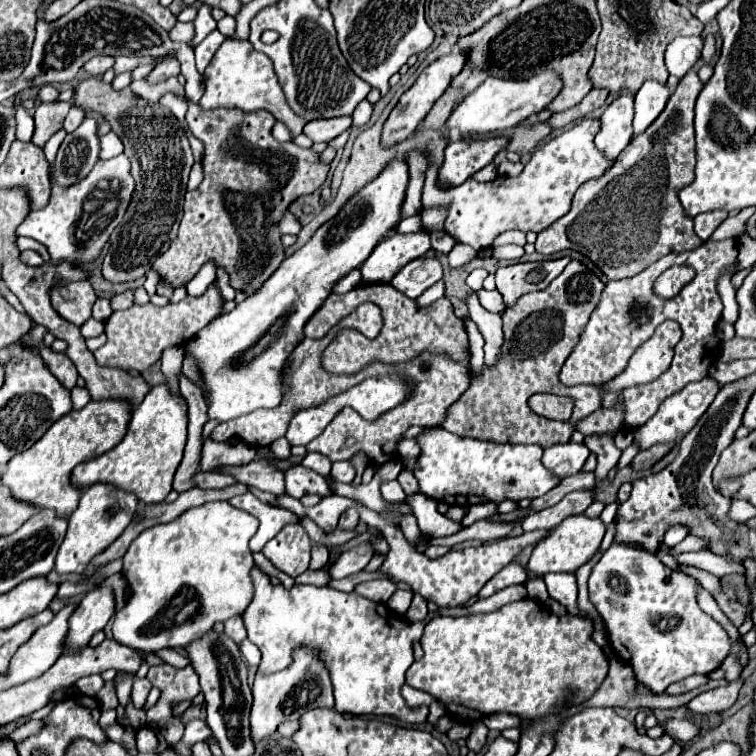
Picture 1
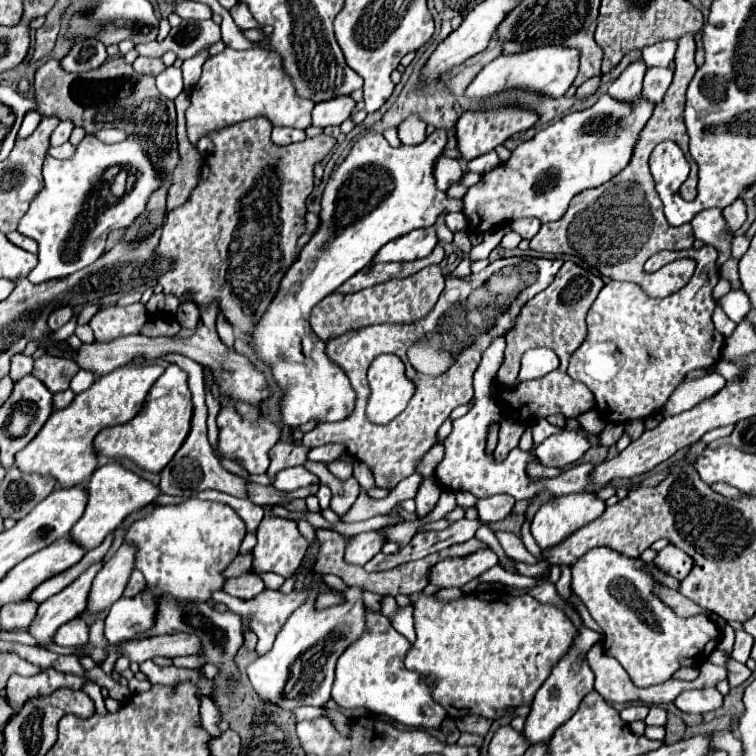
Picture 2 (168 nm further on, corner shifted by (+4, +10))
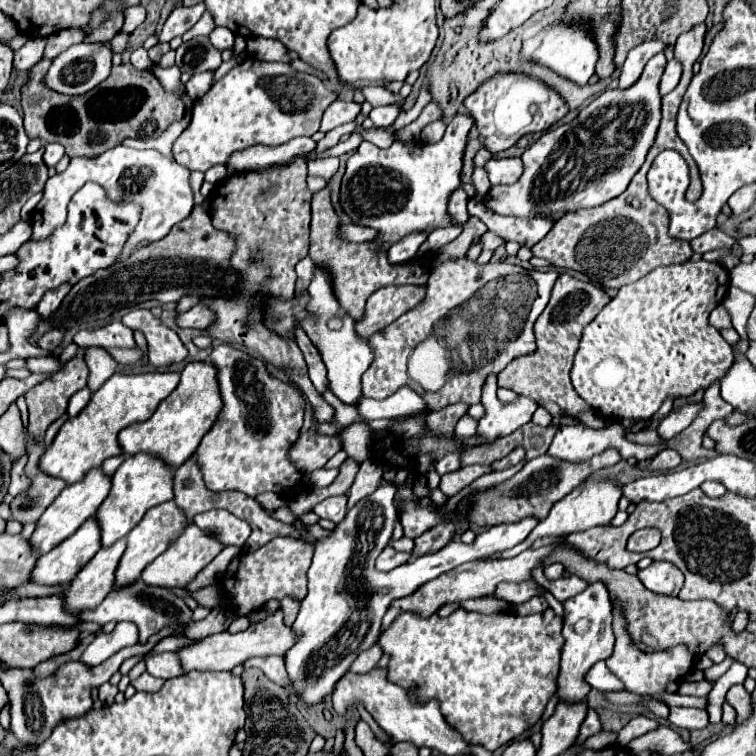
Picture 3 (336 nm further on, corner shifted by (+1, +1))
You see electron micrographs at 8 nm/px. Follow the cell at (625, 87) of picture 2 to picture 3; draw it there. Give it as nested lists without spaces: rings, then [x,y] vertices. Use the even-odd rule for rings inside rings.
[[[646,40],[640,46],[636,46],[632,52],[628,52],[628,58],[622,66],[620,72],[620,88],[624,86],[632,86],[632,82],[636,82],[636,78],[642,74],[646,62],[656,56],[658,52],[664,50],[664,42],[662,40]]]

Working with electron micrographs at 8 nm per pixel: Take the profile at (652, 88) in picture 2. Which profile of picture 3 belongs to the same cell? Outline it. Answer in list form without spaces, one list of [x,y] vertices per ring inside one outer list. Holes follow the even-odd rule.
[[[672,58],[666,66],[666,72],[664,72],[662,82],[660,82],[660,94],[662,96],[666,96],[672,88],[676,88],[676,84],[680,82],[680,74],[682,74],[682,64],[680,64],[680,60]]]

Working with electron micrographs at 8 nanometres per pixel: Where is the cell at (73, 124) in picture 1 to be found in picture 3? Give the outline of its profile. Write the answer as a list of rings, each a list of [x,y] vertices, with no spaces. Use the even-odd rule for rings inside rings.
[[[46,144],[44,146],[44,164],[48,168],[54,168],[62,156],[64,156],[64,148],[60,144]]]

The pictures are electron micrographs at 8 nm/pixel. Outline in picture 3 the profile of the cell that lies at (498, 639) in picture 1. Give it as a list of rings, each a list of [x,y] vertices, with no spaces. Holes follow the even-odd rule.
[[[458,608],[454,614],[450,614],[448,618],[440,618],[438,614],[434,614],[432,618],[426,618],[426,620],[420,620],[416,616],[410,616],[410,614],[402,614],[382,636],[380,636],[380,648],[384,654],[390,656],[390,662],[388,662],[388,680],[390,682],[396,682],[398,686],[404,686],[410,694],[410,698],[414,702],[428,702],[428,700],[436,700],[440,704],[440,712],[444,716],[444,720],[462,734],[464,742],[468,744],[474,744],[474,746],[482,746],[490,752],[494,752],[496,748],[512,742],[514,738],[522,736],[526,730],[530,730],[538,720],[540,716],[544,714],[544,708],[550,700],[550,696],[556,692],[556,680],[558,680],[558,670],[560,670],[560,646],[564,644],[564,638],[562,638],[562,620],[552,612],[552,608],[548,608],[546,612],[542,614],[530,614],[530,616],[516,616],[516,614],[478,614],[478,612],[466,612],[462,608]]]

